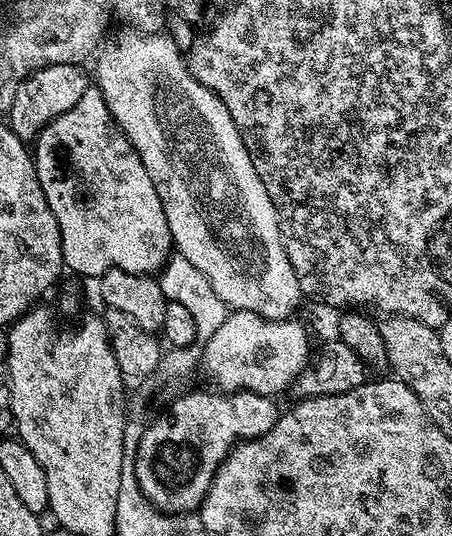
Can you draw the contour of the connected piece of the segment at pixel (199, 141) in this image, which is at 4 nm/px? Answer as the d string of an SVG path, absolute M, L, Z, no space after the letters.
M124 27L121 33L116 33L113 37L105 36L94 57L94 62L96 61L95 88L99 89L101 95L104 96L104 102L112 112L116 126L124 132L126 139L134 147L134 151L138 151L138 155L142 159L142 167L146 167L146 175L150 175L150 183L154 183L154 191L158 191L158 199L162 199L162 211L166 211L166 223L170 227L175 252L190 259L190 263L194 263L194 267L198 267L198 271L202 271L202 275L206 275L210 287L214 287L214 295L218 295L218 299L222 299L229 310L254 311L254 315L265 317L267 321L289 320L295 314L292 312L299 307L300 301L302 302L302 294L298 287L298 275L294 275L292 264L284 250L285 234L282 232L282 222L276 211L276 204L270 199L258 171L254 171L250 151L246 151L246 143L242 143L242 135L238 131L234 119L230 119L230 111L226 111L226 103L222 103L222 99L218 99L218 95L214 95L214 91L202 87L202 83L198 83L198 79L194 79L194 75L190 75L181 46L177 45L171 36L164 34L163 37L162 34L163 32L160 31L147 33Z

